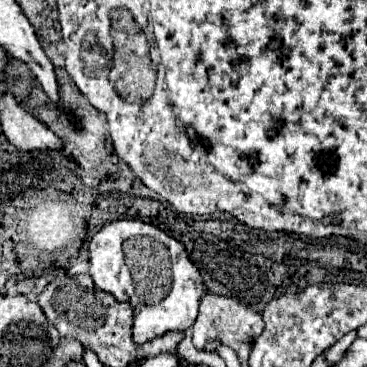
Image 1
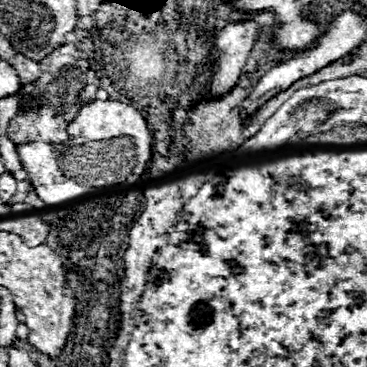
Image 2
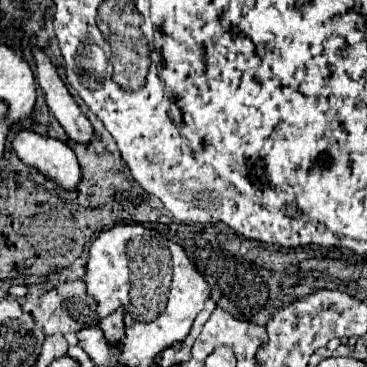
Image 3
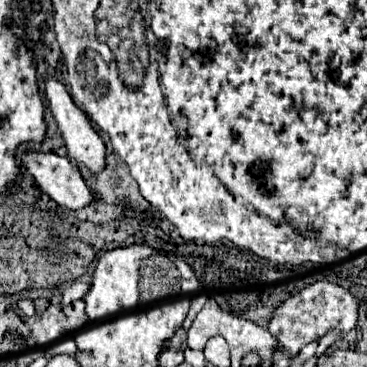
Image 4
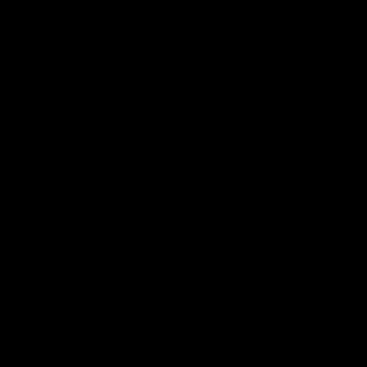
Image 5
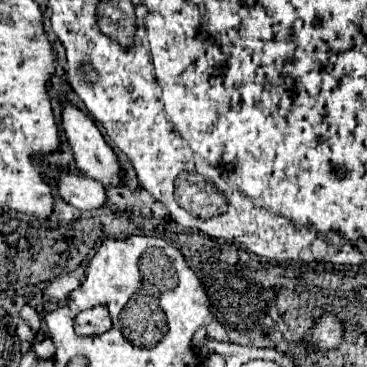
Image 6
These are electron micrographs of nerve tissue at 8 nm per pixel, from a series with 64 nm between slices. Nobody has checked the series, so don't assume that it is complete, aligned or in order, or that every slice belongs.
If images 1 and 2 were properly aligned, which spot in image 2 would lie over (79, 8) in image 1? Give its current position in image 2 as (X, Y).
(365, 100)

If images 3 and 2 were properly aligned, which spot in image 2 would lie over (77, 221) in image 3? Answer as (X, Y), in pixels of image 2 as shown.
(152, 93)

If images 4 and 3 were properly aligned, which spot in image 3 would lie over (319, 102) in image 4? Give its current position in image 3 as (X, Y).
(315, 92)

